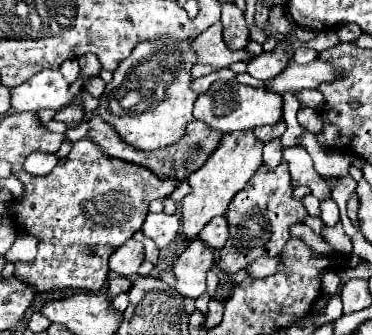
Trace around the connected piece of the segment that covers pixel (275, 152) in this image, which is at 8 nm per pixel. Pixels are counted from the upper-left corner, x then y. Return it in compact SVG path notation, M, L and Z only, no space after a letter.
M279 139L269 141L269 143L263 147L263 161L265 161L265 165L269 167L269 171L273 171L277 165L281 165L283 155L281 155L281 141L279 141Z

